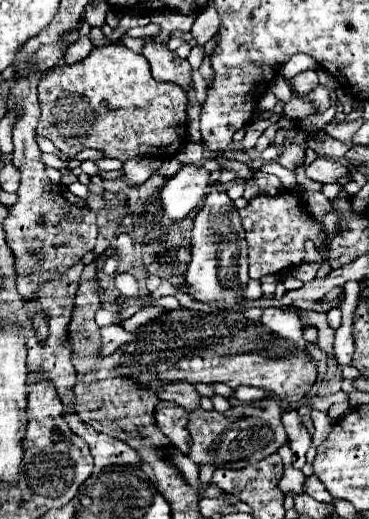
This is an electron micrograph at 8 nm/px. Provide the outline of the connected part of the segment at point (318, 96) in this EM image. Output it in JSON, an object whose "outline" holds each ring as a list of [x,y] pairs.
{"outline":[[[319,85],[313,93],[309,93],[309,95],[305,95],[305,97],[313,101],[313,105],[315,105],[315,109],[317,109],[319,113],[321,113],[321,111],[325,111],[325,109],[331,105],[329,89],[327,89],[327,87],[323,87],[323,85]]]}

